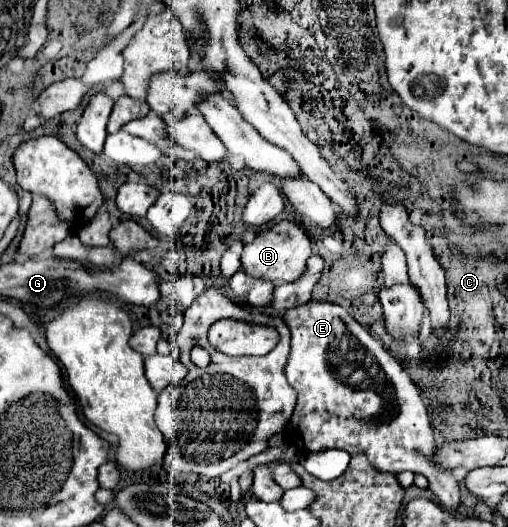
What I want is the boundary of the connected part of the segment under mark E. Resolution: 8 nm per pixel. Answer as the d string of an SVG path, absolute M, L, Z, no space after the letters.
M310 300L306 306L288 310L284 316L286 326L292 334L290 358L286 364L286 378L298 394L294 414L284 438L292 442L298 450L318 452L326 448L346 450L348 454L366 454L370 464L380 472L420 472L430 482L430 492L434 492L438 504L448 510L458 510L460 506L460 484L450 470L434 470L430 466L430 454L434 454L434 434L430 426L428 408L418 392L414 376L398 360L394 360L358 320L354 320L342 306L330 302Z

